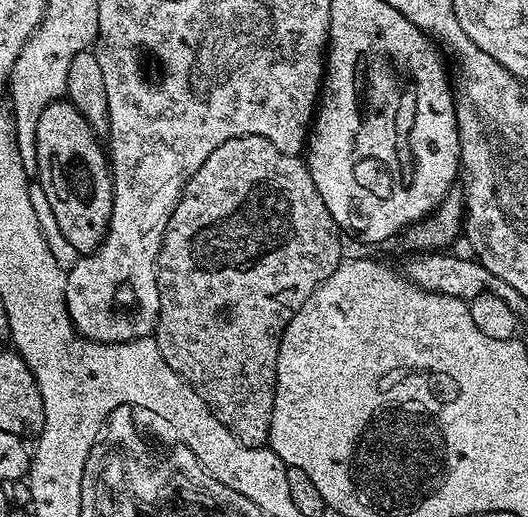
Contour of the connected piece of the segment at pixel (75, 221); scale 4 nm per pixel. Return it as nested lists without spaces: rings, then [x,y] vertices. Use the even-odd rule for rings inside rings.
[[[58,101],[47,105],[47,109],[43,109],[43,117],[39,117],[37,144],[39,145],[39,173],[36,182],[41,184],[43,193],[47,193],[47,202],[51,205],[51,213],[55,213],[55,221],[63,237],[67,237],[67,241],[75,245],[78,253],[96,251],[109,228],[113,208],[113,177],[102,140],[92,131],[91,125],[75,105],[68,101]]]

